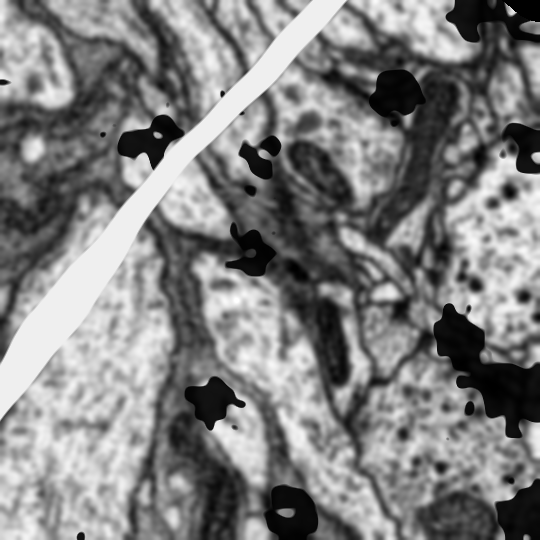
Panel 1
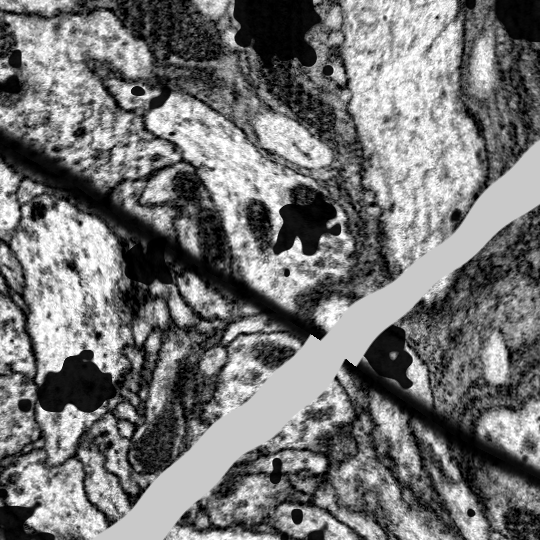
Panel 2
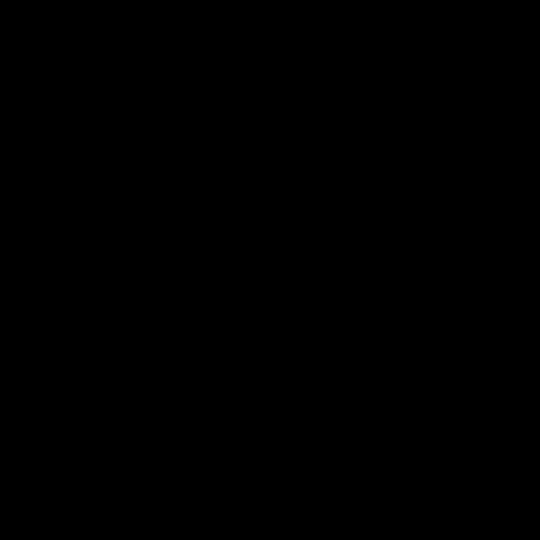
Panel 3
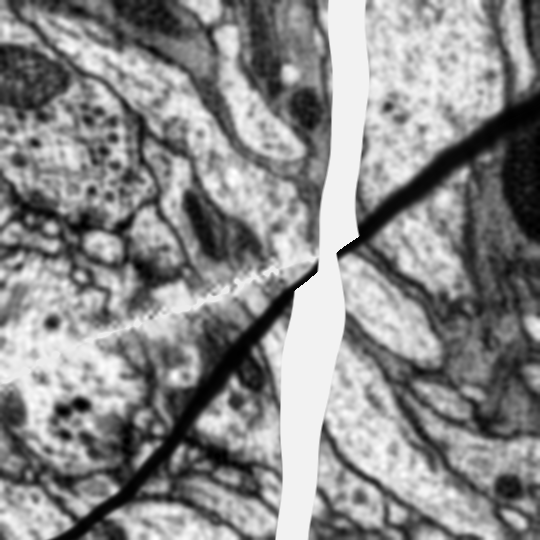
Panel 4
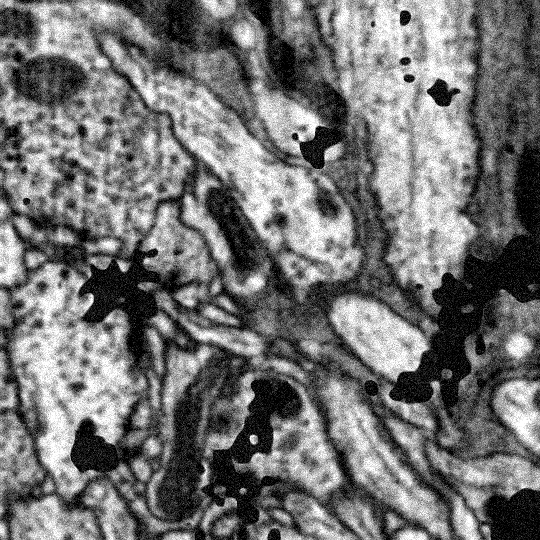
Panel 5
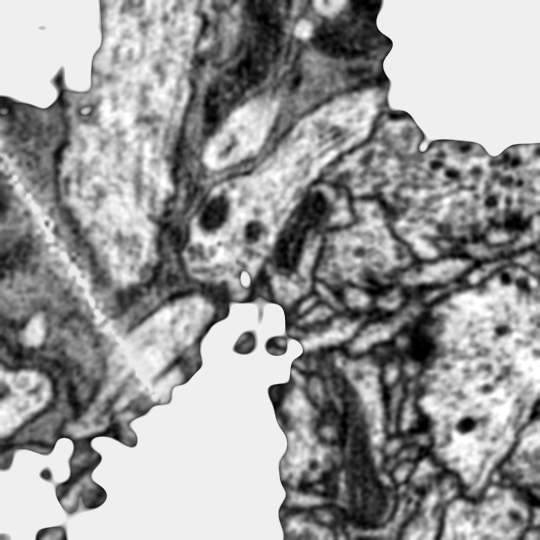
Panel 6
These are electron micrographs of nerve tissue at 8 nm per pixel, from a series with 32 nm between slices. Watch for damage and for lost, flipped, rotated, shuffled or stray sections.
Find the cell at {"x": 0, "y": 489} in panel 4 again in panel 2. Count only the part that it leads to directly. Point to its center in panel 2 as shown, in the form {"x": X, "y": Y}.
{"x": 52, "y": 499}

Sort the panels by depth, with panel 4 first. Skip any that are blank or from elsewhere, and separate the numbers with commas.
4, 1, 5, 6, 2

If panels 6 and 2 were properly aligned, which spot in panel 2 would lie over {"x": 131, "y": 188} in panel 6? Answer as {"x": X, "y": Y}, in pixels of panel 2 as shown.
{"x": 410, "y": 177}

